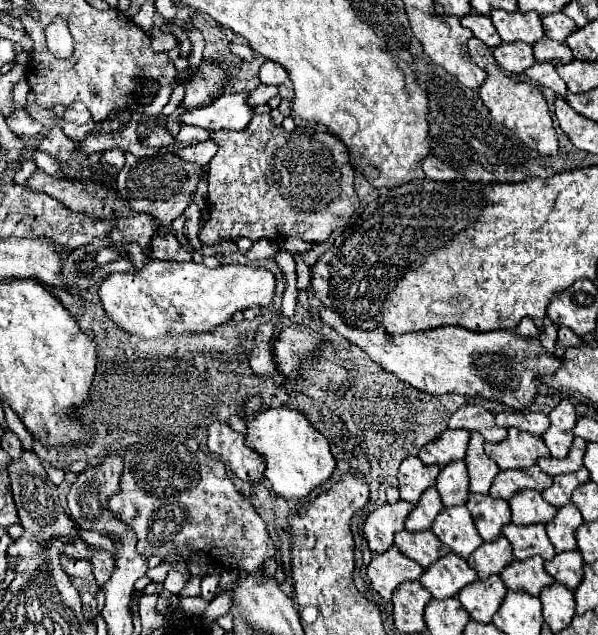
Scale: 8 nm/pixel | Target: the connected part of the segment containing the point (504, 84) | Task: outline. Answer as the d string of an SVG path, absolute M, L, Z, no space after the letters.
M477 37L469 39L469 55L487 73L485 83L479 87L479 95L483 99L483 103L487 105L489 113L493 115L493 119L497 123L503 123L511 131L515 131L527 147L537 149L543 155L555 155L559 149L557 131L553 127L551 113L549 113L549 107L547 107L547 101L545 101L541 89L535 85L529 85L529 83L513 81L509 75L505 75L493 57L493 51Z

